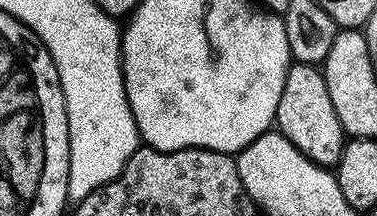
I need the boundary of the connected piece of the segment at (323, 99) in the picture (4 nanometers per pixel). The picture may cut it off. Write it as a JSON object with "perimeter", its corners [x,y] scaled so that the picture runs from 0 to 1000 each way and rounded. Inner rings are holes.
{"perimeter":[[[769,301],[751,389],[751,444],[740,444],[729,583],[753,639],[772,648],[772,667],[793,685],[804,722],[814,722],[844,769],[883,778],[905,736],[920,625],[899,574],[899,537],[889,537],[862,347],[841,306]]]}

